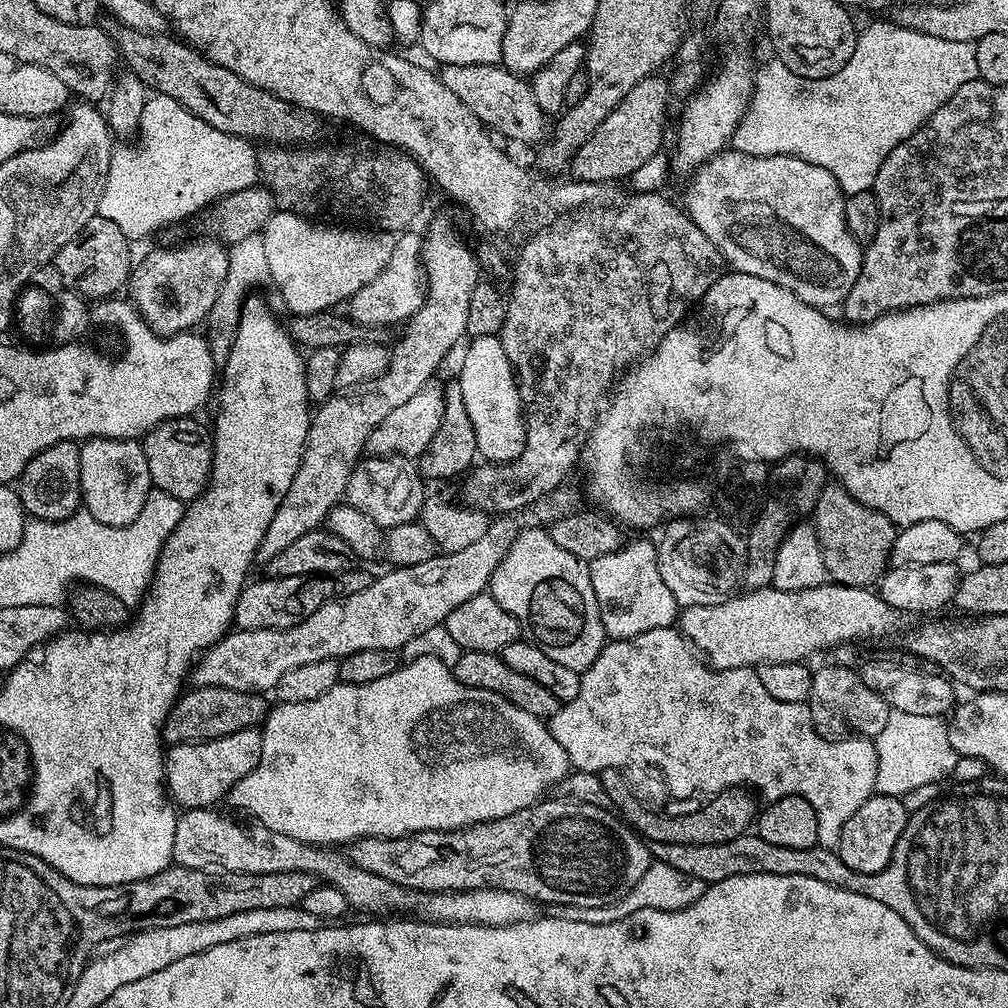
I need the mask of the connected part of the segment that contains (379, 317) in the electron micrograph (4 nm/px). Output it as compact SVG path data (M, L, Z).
M408 230L399 237L394 254L382 270L382 274L378 274L374 282L370 282L362 290L358 290L358 294L352 296L350 318L355 324L371 328L400 326L424 305L425 295L426 277L422 267L422 236L421 233L416 233L416 230Z

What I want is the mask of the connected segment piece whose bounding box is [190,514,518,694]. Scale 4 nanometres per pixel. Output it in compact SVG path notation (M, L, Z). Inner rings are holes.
M508 514L493 519L486 534L466 546L466 550L440 552L414 566L393 567L393 572L377 575L366 590L330 600L290 628L229 631L196 661L190 673L191 683L197 688L222 686L226 690L268 694L275 689L282 674L309 662L339 662L362 650L395 653L404 649L411 639L443 624L450 610L481 595L491 585L498 562L502 562L509 546L516 541L518 525L512 520L515 519Z

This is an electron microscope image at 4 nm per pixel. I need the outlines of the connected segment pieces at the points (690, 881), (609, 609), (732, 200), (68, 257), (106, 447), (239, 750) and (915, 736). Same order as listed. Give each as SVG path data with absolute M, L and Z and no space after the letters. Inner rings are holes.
M653 862L642 876L638 886L630 894L626 894L613 904L606 906L570 906L561 904L558 914L566 922L587 922L589 926L606 926L610 922L625 920L630 914L638 914L638 910L670 910L677 912L698 902L705 890L702 878L694 878L694 874L685 874L683 870L674 870L674 866Z
M629 539L619 552L591 561L588 573L594 586L594 594L600 603L605 637L612 640L629 640L638 634L646 634L646 630L670 628L677 623L678 605L674 594L670 594L670 586L662 582L662 574L656 561L656 544L653 541Z
M725 150L710 157L701 168L691 173L688 182L686 198L682 200L688 217L696 223L698 230L702 230L702 234L706 234L706 238L710 238L710 242L714 242L714 246L724 256L729 269L742 274L750 274L754 278L766 278L766 282L774 282L778 286L790 289L794 295L802 298L802 302L821 310L829 310L828 308L834 307L835 304L836 307L843 305L844 299L850 294L850 286L854 286L860 273L860 267L864 261L864 248L860 241L854 238L854 234L850 234L846 226L846 214L844 213L846 193L838 186L830 170L822 170L822 166L814 166L797 156L755 156L754 154L742 154L735 150Z
M99 214L86 222L83 230L70 238L70 242L62 246L62 250L58 250L54 261L58 274L62 274L65 289L76 292L88 302L104 299L107 301L115 297L119 293L116 291L123 284L125 287L129 283L132 274L134 259L132 260L130 245L129 236L122 234L119 224L110 222Z
M92 437L80 447L79 484L85 511L102 525L124 528L137 520L146 498L153 491L143 445L137 440Z
M259 727L238 730L216 740L201 740L198 744L174 744L167 749L164 762L166 792L181 809L212 808L223 796L258 766L262 758L263 731Z
M889 711L882 734L874 738L878 754L878 778L876 792L881 796L903 797L913 786L940 784L951 777L958 759L954 746L950 746L948 725L941 717L930 714L902 714ZM908 752L916 760L924 760L924 768L912 768L908 772Z

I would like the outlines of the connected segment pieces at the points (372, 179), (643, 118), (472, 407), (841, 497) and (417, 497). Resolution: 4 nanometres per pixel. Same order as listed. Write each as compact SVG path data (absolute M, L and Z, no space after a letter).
M264 146L259 149L259 175L266 187L272 191L272 197L283 211L309 218L345 216L348 219L345 221L359 222L361 225L393 234L403 233L415 225L412 223L419 218L420 211L424 208L426 173L413 156L391 146L377 147L377 152L355 152L352 148L320 147Z
M653 74L642 78L642 82L638 82L638 86L618 102L616 109L606 117L606 122L590 134L587 142L582 142L580 149L572 155L571 179L601 186L607 186L611 180L627 181L638 166L665 147L664 123L668 120L668 99L672 92L662 77Z
M473 336L467 344L464 361L460 364L458 383L462 386L462 396L466 401L466 412L470 414L470 422L474 422L477 453L483 459L485 456L488 462L522 454L526 442L524 410L512 363L503 354L492 356L494 340L491 336Z
M839 482L825 484L813 508L810 523L822 546L828 580L834 584L867 588L884 575L892 559L897 525L886 514L860 504Z
M368 456L350 474L344 491L347 503L353 504L366 518L370 518L381 528L387 530L394 526L413 523L424 508L425 477L417 461L404 456Z

